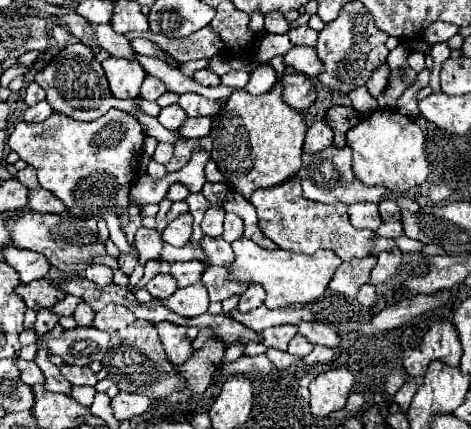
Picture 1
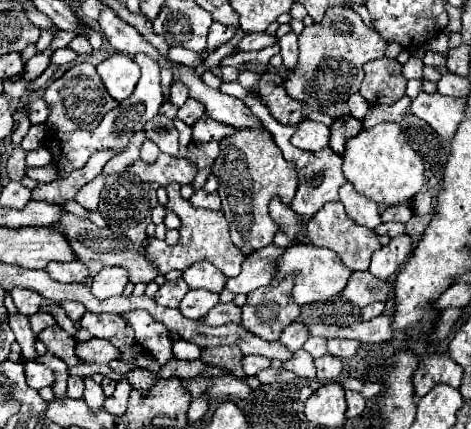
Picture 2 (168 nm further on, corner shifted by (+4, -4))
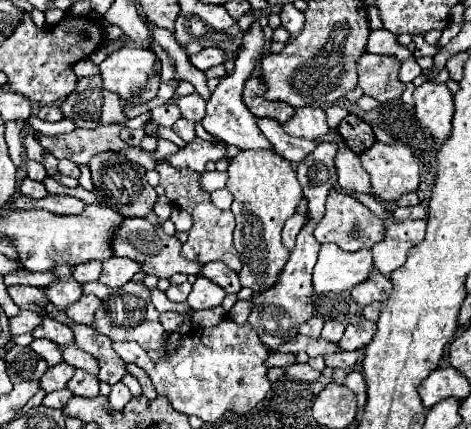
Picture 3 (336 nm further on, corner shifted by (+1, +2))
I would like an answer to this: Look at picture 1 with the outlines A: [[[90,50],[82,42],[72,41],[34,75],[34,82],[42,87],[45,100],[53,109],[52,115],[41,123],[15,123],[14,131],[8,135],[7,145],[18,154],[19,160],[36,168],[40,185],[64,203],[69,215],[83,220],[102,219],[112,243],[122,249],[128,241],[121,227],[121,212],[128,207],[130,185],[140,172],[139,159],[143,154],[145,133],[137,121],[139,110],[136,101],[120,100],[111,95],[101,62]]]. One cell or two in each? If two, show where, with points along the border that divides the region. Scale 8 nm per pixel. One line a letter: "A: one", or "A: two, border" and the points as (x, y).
A: two, border (53, 111), (84, 121), (98, 118), (112, 107), (136, 116)

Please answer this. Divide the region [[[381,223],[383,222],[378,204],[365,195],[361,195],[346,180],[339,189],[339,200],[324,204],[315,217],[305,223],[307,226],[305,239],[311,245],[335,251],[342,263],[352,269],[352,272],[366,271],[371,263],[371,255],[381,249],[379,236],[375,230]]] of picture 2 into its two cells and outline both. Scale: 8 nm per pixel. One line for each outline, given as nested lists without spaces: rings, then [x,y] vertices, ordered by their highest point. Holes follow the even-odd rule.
[[[347,180],[339,189],[339,201],[354,222],[374,230],[383,223],[378,204],[361,195]]]
[[[341,201],[328,202],[316,213],[315,217],[305,223],[307,226],[306,241],[314,246],[330,248],[339,255],[342,263],[352,272],[366,271],[371,263],[371,255],[381,249],[376,230],[358,224],[350,219]]]

